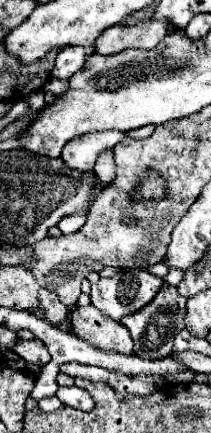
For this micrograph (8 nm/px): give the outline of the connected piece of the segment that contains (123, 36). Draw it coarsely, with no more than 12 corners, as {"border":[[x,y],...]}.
{"border":[[142,20],[112,26],[96,40],[96,54],[150,50],[168,24]]}

